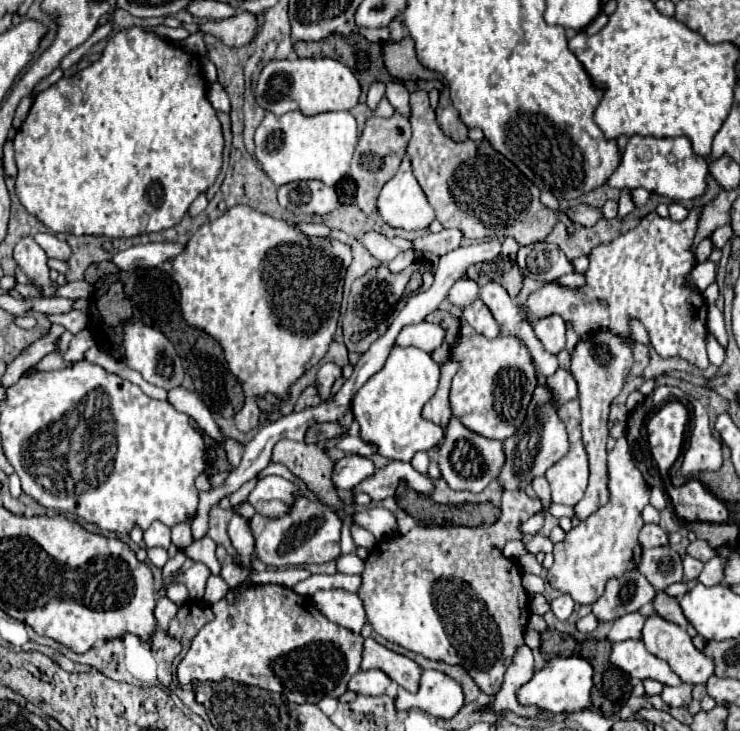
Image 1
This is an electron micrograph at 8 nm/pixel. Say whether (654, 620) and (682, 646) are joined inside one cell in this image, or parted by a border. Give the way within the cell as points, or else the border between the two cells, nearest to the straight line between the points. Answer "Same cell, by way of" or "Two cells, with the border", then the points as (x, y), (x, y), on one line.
Same cell, by way of (674, 634)

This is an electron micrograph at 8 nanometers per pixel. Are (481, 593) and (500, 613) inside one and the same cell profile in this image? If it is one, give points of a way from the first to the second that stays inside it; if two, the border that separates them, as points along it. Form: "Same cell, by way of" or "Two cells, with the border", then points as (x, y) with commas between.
Same cell, by way of (501, 612)

